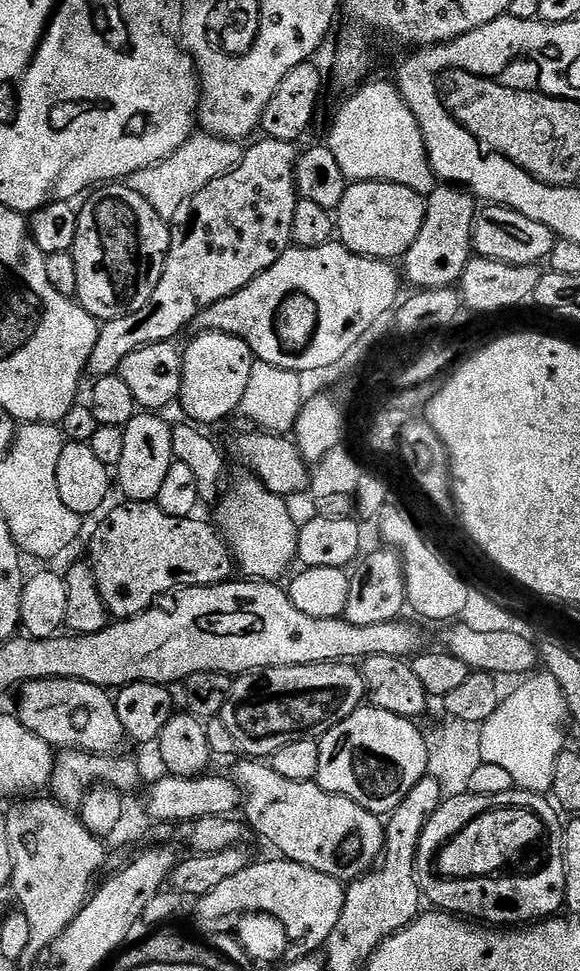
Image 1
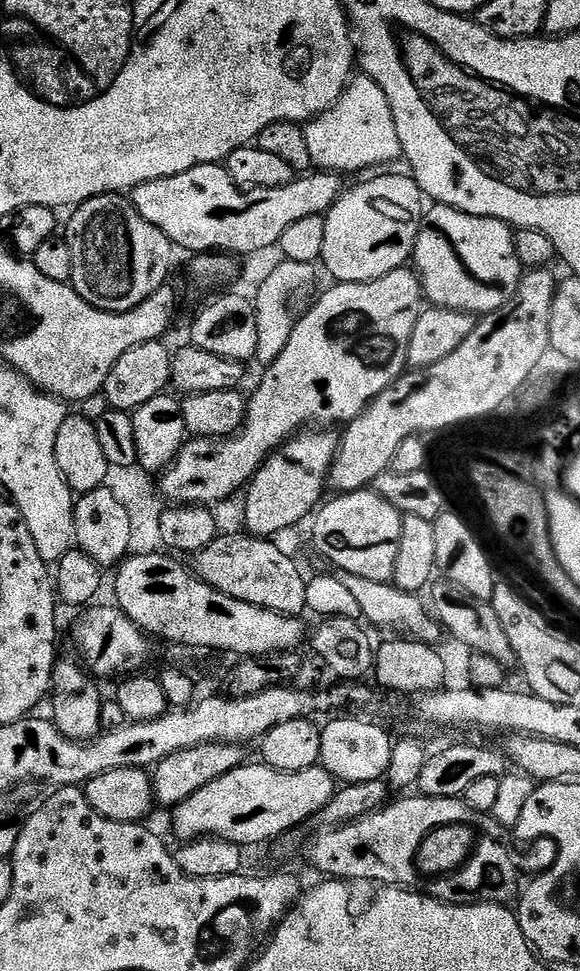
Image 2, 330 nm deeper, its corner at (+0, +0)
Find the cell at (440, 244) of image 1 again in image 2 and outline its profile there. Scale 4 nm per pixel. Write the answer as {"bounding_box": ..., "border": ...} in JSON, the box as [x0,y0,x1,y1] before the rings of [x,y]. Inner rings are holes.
{"bounding_box":[158,266,426,506],"border":[[[405,266],[394,270],[390,274],[386,274],[382,278],[378,278],[374,282],[362,282],[361,284],[342,284],[336,282],[331,286],[333,288],[326,289],[321,296],[319,293],[311,301],[307,311],[297,319],[294,330],[290,334],[290,342],[286,342],[286,347],[283,348],[282,354],[278,354],[275,362],[263,369],[264,377],[261,378],[260,385],[253,390],[252,397],[250,395],[247,397],[244,423],[240,431],[227,438],[189,439],[184,447],[181,448],[180,453],[176,455],[176,459],[173,460],[172,465],[164,469],[158,480],[158,492],[165,501],[171,502],[176,506],[217,506],[216,504],[222,503],[223,500],[230,499],[236,491],[239,493],[247,485],[248,481],[251,480],[252,475],[262,467],[264,461],[280,445],[288,443],[301,430],[307,429],[309,426],[336,426],[332,424],[347,426],[351,420],[358,418],[358,414],[362,414],[366,410],[366,406],[371,400],[378,398],[378,394],[382,394],[382,390],[386,390],[393,382],[404,375],[408,363],[408,347],[412,341],[414,326],[418,326],[420,313],[426,307],[424,291],[420,285],[420,278],[416,275],[415,271],[411,267]]]}

